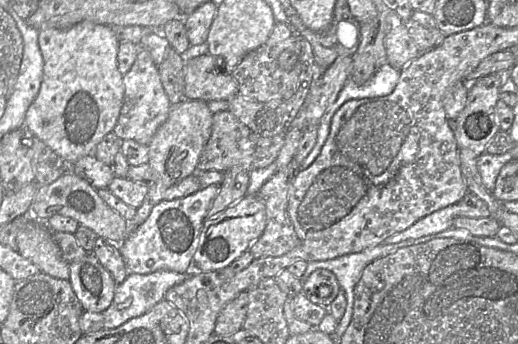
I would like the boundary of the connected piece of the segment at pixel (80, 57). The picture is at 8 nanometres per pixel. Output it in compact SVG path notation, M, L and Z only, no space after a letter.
M82 21L67 29L42 28L38 44L43 56L43 80L39 93L27 110L25 127L71 166L84 156L93 155L97 144L117 124L124 99L123 75L118 70L121 41L114 30L103 24Z

